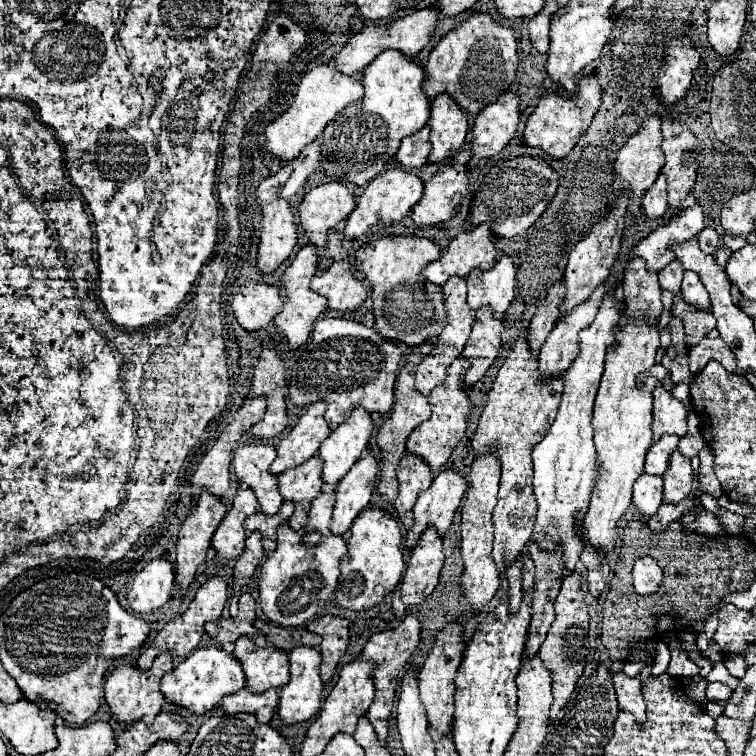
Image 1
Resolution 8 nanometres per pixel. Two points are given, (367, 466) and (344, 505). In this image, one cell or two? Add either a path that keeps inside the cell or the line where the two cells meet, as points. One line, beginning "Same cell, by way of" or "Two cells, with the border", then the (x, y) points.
Same cell, by way of (357, 486)

